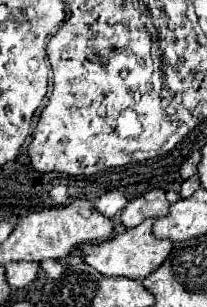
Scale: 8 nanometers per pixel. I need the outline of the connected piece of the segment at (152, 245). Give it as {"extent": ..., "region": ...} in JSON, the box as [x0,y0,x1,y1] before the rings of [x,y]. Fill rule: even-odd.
{"extent":[80,219,172,281],"region":[[[146,219],[138,227],[126,229],[124,233],[110,237],[102,243],[86,243],[80,247],[80,253],[84,255],[84,261],[90,263],[90,267],[94,267],[106,277],[128,277],[134,281],[142,281],[146,275],[150,275],[162,265],[162,261],[170,255],[172,249],[172,241],[156,239],[152,235],[152,223],[152,219]]]}

